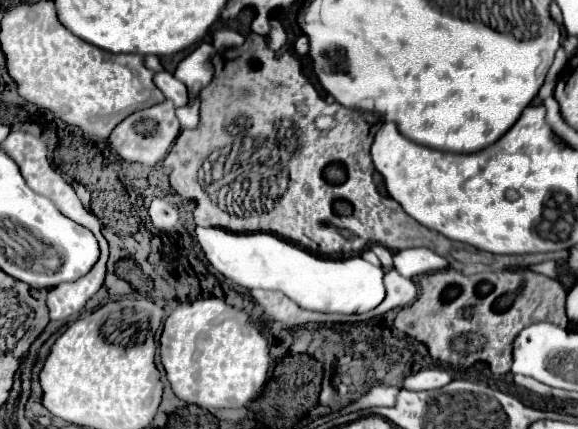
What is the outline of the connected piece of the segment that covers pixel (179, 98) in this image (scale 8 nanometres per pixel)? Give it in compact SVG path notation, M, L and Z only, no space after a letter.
M159 71L153 75L153 83L161 89L161 93L175 103L175 107L183 107L187 103L187 87L177 81L171 73Z

